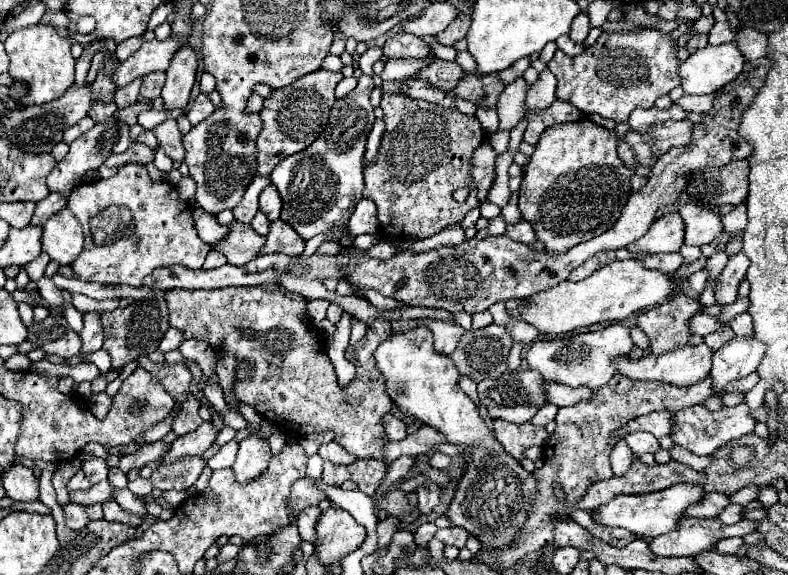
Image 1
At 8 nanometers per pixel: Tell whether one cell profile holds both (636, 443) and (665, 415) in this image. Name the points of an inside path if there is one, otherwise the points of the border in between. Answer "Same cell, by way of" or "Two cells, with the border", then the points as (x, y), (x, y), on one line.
Two cells, with the border (635, 429), (638, 431), (650, 432), (651, 434), (653, 434), (653, 436), (655, 436), (655, 438), (658, 439)

